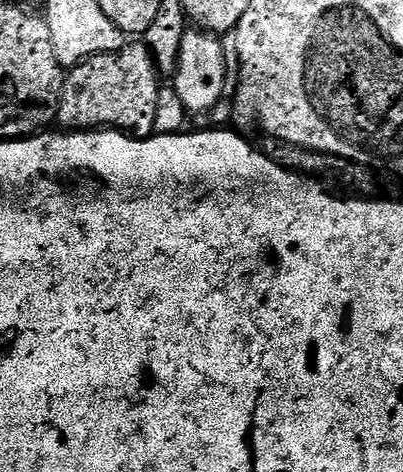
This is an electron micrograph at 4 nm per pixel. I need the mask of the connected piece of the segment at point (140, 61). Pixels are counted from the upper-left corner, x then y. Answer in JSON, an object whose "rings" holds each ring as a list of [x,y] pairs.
{"rings":[[[128,43],[117,53],[98,55],[75,66],[65,76],[56,121],[64,124],[61,126],[68,131],[115,129],[137,141],[144,141],[157,132],[155,111],[162,87],[156,83],[156,77],[157,67],[148,54],[148,46],[143,43]]]}

